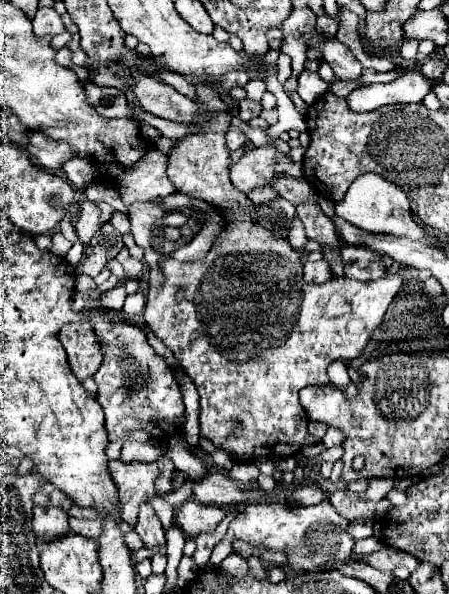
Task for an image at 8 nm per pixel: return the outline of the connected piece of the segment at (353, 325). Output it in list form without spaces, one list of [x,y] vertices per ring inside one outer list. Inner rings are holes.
[[[205,82],[195,84],[195,92],[195,104],[215,110],[215,114],[207,116],[205,112],[195,112],[191,126],[195,126],[199,132],[175,140],[167,156],[167,176],[175,184],[177,192],[215,202],[215,206],[229,210],[231,230],[227,230],[227,234],[215,242],[211,254],[199,262],[159,262],[165,274],[165,284],[159,288],[149,288],[145,322],[173,352],[183,372],[195,384],[199,392],[199,422],[203,438],[229,450],[233,456],[237,456],[235,460],[291,456],[303,446],[315,442],[315,438],[311,438],[307,432],[309,418],[305,412],[301,412],[297,392],[309,384],[327,384],[327,366],[333,360],[347,360],[363,354],[373,330],[381,324],[387,306],[399,292],[403,278],[399,274],[385,274],[383,278],[363,282],[341,276],[323,284],[307,284],[299,274],[299,252],[293,250],[289,242],[279,242],[279,238],[271,238],[267,230],[255,226],[255,218],[243,210],[253,206],[251,200],[229,180],[229,148],[225,144],[225,132],[231,122],[231,114],[227,112],[221,96],[211,84]],[[179,288],[185,288],[187,296],[185,300],[175,302]],[[233,420],[241,422],[237,430],[233,428]]]

